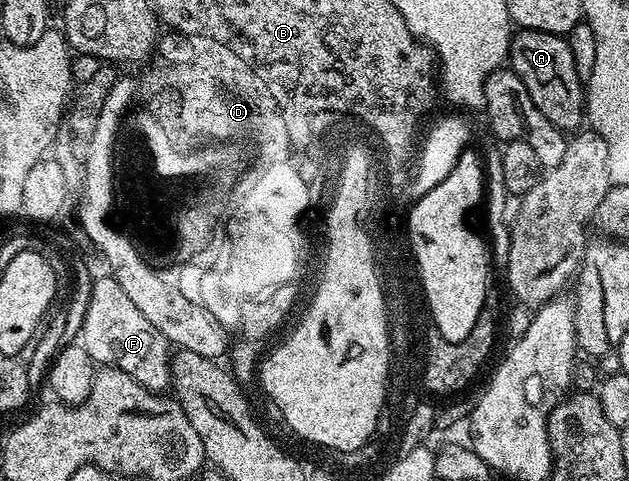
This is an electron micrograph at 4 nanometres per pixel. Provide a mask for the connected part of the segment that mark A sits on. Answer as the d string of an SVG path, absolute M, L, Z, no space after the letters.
M520 29L513 34L508 53L510 69L520 78L522 85L526 85L526 93L530 93L530 101L538 105L538 113L542 113L542 117L546 117L546 121L550 121L550 125L554 125L560 131L575 132L586 119L586 83L578 77L578 69L574 65L574 53L570 53L567 38L545 31Z

